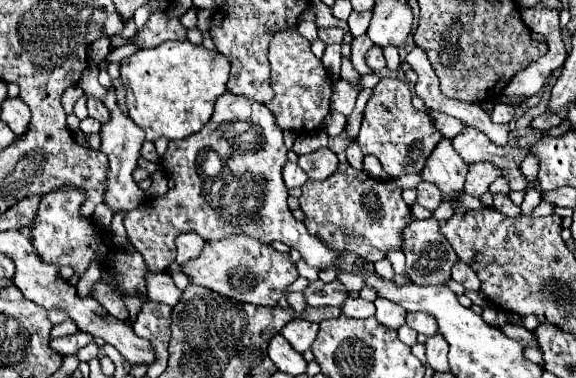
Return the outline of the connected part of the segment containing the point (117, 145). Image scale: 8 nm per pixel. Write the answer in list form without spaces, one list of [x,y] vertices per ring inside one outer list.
[[[101,71],[101,73],[99,73],[99,83],[111,89],[103,103],[107,105],[107,109],[111,109],[111,117],[113,117],[111,123],[103,125],[101,131],[99,131],[99,133],[101,133],[101,147],[99,147],[99,149],[109,157],[109,181],[107,181],[109,187],[107,187],[107,201],[105,201],[105,203],[107,203],[113,211],[119,211],[119,209],[131,211],[131,209],[139,207],[139,205],[145,201],[145,191],[141,191],[141,189],[137,187],[137,183],[133,181],[133,177],[131,177],[133,169],[137,167],[137,159],[141,157],[139,151],[141,151],[141,143],[145,141],[145,133],[143,133],[143,129],[139,129],[127,115],[123,115],[121,109],[117,107],[117,99],[115,99],[113,87],[111,87],[111,77],[107,75],[107,71]]]

